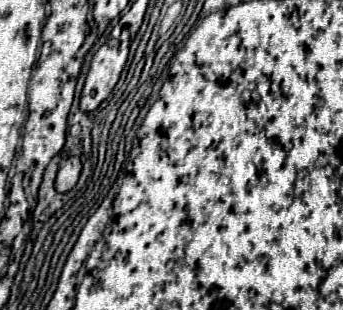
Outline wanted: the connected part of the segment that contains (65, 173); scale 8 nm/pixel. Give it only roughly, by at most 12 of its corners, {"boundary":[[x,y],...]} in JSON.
{"boundary":[[79,157],[59,163],[55,189],[69,191],[81,173]]}

